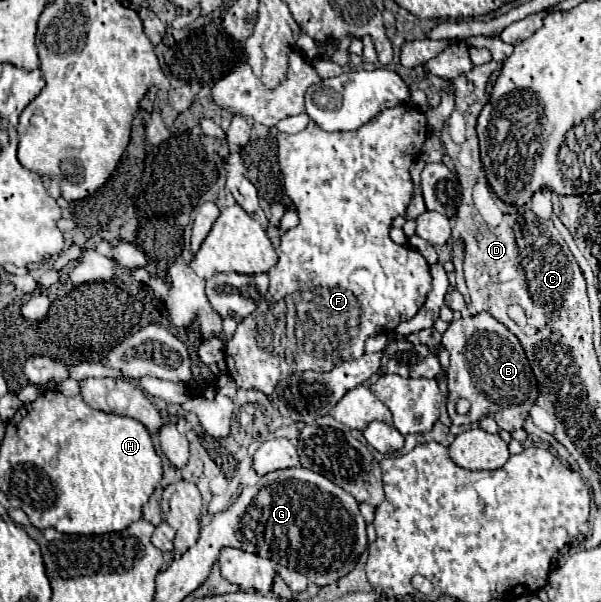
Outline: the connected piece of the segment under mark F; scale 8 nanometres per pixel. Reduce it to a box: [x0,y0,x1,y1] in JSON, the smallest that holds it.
[225,106,431,396]

